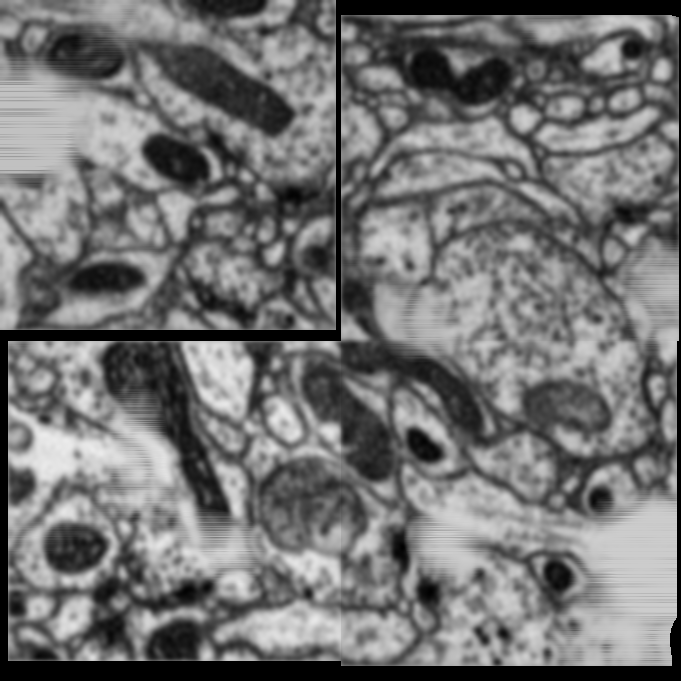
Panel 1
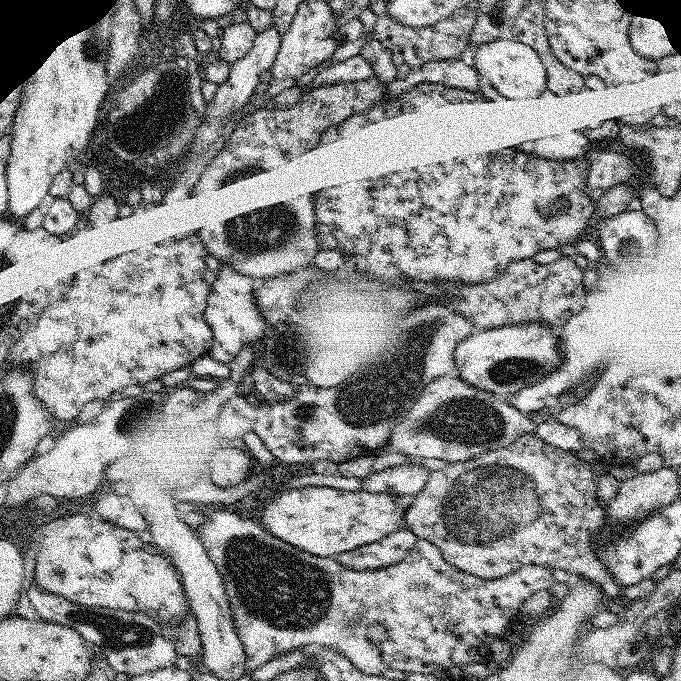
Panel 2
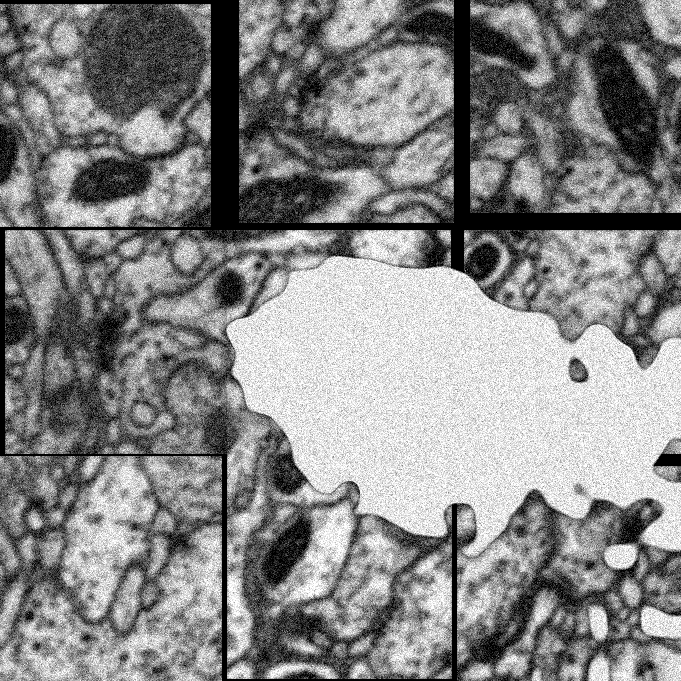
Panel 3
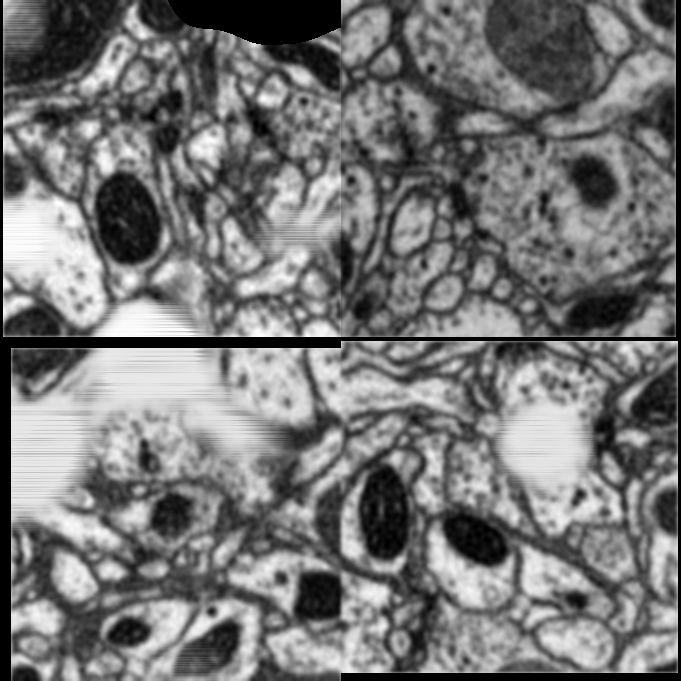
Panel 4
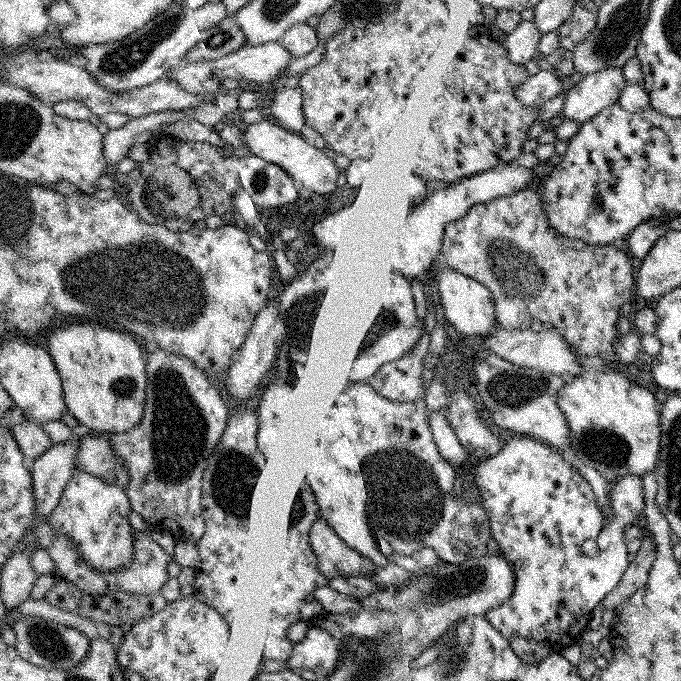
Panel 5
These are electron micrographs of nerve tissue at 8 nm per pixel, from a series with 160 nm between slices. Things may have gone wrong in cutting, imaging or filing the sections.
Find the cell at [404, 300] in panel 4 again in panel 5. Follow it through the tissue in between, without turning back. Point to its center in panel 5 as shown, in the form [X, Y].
[586, 8]

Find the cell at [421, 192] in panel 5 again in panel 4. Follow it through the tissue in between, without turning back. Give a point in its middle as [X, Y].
[657, 145]

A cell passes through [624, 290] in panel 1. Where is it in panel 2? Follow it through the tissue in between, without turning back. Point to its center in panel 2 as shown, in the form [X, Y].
[455, 73]

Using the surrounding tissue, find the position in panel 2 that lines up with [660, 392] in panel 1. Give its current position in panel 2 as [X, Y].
[564, 141]

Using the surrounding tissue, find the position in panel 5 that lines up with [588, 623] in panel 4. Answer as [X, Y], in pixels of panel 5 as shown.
[471, 365]

